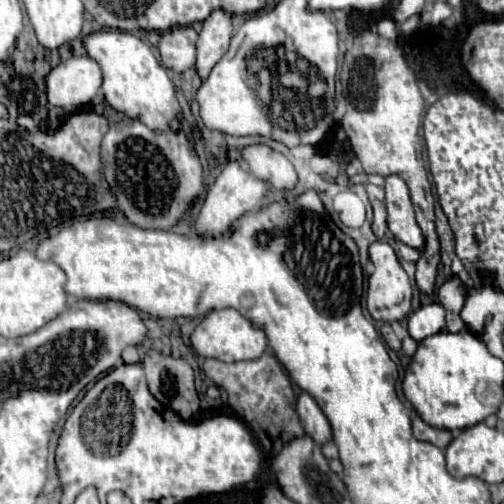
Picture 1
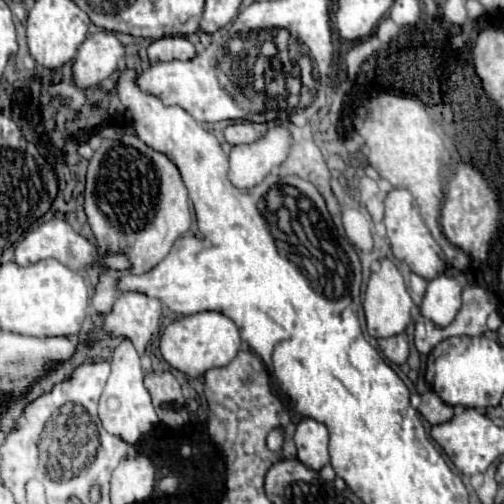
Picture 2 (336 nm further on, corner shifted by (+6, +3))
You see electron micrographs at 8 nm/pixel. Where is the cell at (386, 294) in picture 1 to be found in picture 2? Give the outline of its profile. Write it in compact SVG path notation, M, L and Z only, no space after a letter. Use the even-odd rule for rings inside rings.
M390 259L380 261L380 271L370 275L366 295L364 295L364 315L368 323L368 333L376 339L398 335L410 323L410 309L414 307L412 297L404 285L404 279Z

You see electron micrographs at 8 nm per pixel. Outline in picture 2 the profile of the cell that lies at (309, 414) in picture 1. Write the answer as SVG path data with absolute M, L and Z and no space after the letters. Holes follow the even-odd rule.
M304 417L294 431L294 443L298 447L298 459L314 469L320 471L328 461L328 429L324 423L318 423L312 417Z

